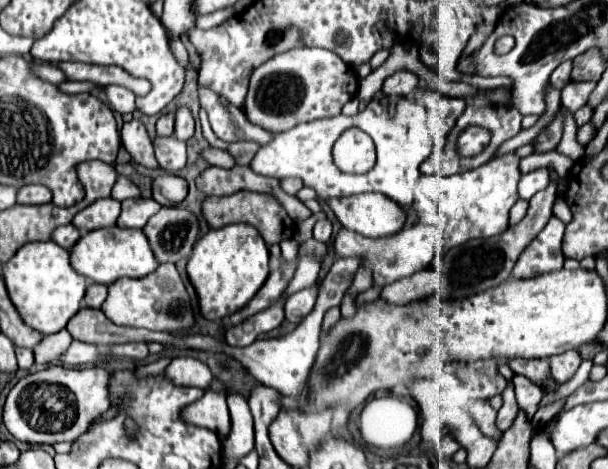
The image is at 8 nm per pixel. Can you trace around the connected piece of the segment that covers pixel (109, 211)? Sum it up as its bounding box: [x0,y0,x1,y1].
[73,198,121,234]

